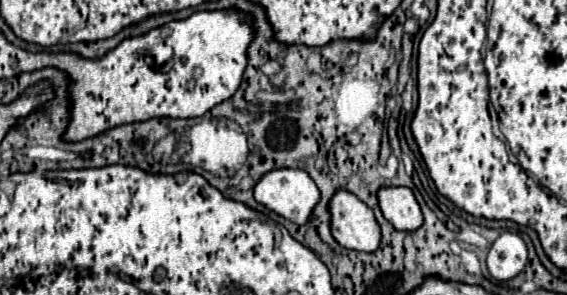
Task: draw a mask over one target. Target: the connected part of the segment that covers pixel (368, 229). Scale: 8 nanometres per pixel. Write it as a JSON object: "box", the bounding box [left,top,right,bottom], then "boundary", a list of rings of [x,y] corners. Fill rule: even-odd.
{"box":[328,188,378,252],"boundary":[[[340,188],[334,192],[328,208],[332,216],[330,230],[340,246],[362,252],[372,252],[378,248],[378,222],[372,210],[360,198]]]}

